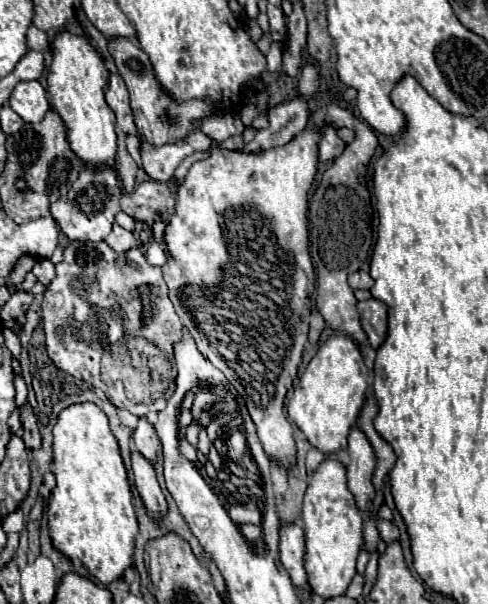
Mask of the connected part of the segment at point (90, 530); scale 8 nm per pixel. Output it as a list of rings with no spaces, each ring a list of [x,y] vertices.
[[[74,403],[66,409],[60,411],[58,415],[58,423],[54,425],[54,475],[56,475],[56,487],[52,491],[52,497],[48,501],[48,527],[50,527],[50,537],[52,537],[52,543],[58,551],[62,551],[66,557],[70,559],[80,559],[88,571],[104,585],[108,585],[110,581],[122,577],[124,569],[132,565],[132,555],[134,555],[134,537],[138,533],[138,521],[136,521],[136,513],[134,513],[134,505],[132,505],[132,493],[130,493],[130,485],[128,485],[128,475],[126,475],[126,467],[124,467],[124,461],[122,461],[122,455],[120,455],[120,445],[118,445],[118,439],[114,437],[112,429],[110,429],[110,423],[108,423],[108,417],[104,415],[104,411],[94,405],[94,403]]]

